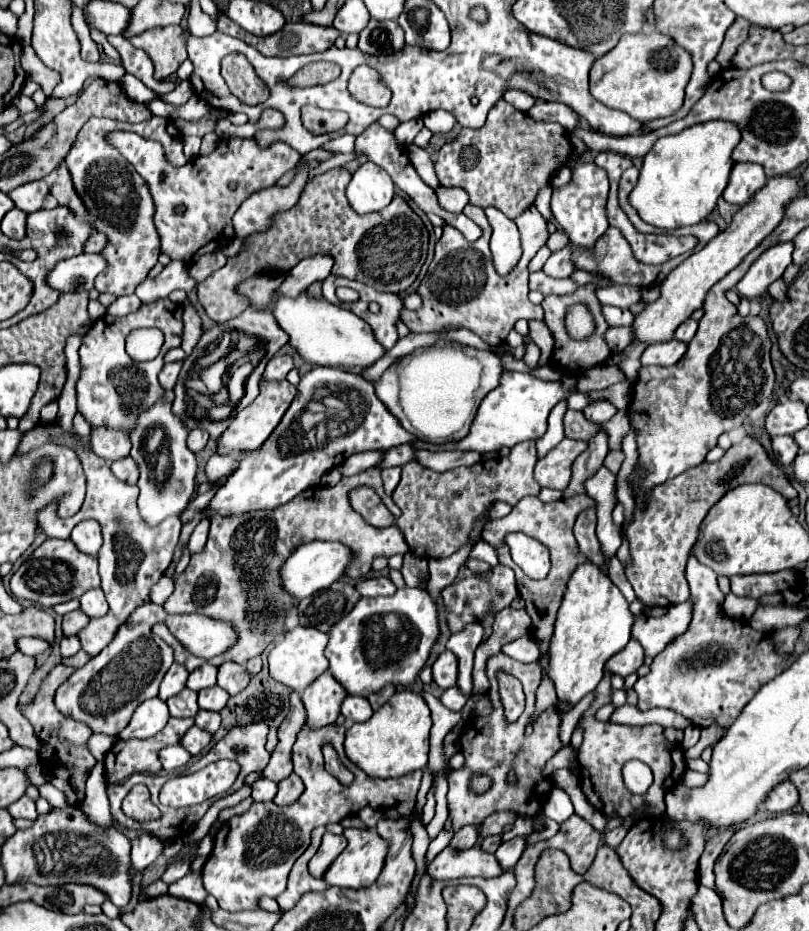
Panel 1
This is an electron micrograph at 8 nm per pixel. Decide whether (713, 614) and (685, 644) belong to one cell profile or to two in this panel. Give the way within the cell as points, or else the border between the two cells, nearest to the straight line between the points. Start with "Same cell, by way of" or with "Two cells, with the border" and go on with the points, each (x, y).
Same cell, by way of (703, 633)

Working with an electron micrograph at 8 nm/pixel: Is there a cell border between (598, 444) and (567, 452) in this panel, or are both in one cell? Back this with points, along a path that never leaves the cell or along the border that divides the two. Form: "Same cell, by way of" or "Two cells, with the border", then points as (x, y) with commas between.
Two cells, with the border (563, 491), (568, 486), (568, 483), (571, 482), (573, 462), (579, 457), (579, 454), (582, 454), (588, 448), (588, 443)

